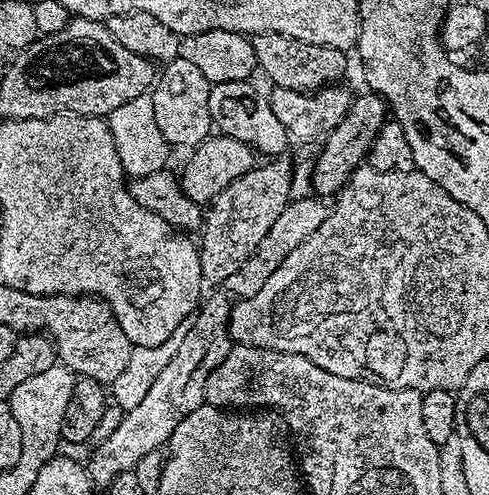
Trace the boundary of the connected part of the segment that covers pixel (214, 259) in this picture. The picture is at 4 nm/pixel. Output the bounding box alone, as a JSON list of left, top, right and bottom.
[198,155,293,286]

